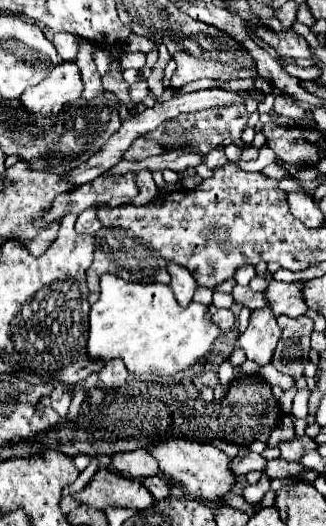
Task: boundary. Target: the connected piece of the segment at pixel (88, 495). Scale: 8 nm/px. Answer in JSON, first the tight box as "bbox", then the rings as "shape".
{"bbox":[79,468,153,510],"shape":[[[99,468],[89,484],[85,486],[85,492],[79,492],[79,500],[91,504],[97,510],[107,508],[149,508],[153,504],[153,496],[137,478],[125,478],[121,474],[115,474],[107,468]]]}

